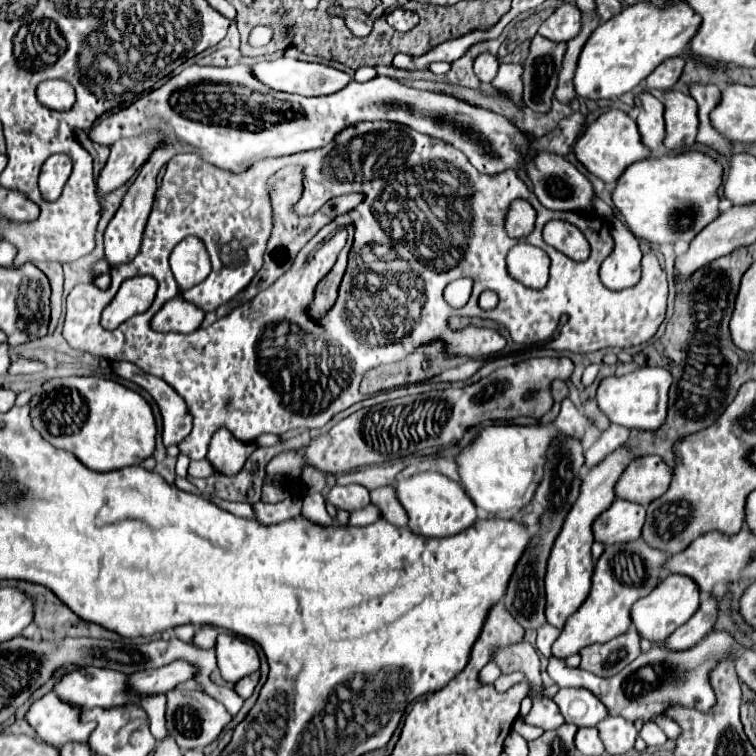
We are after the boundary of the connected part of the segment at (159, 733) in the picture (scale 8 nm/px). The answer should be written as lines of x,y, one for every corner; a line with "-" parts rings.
147,695
145,699
141,699
141,707
147,711
149,719
151,719
151,733
157,741
161,741
167,731
165,731
165,695

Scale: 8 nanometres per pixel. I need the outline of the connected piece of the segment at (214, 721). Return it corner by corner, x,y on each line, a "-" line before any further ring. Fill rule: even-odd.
173,689
167,693
167,731
177,741
183,753
189,749
203,749
213,743
229,721
229,711
203,691
183,693
179,689

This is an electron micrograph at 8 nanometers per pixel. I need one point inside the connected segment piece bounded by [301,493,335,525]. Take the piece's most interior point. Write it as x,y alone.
314,505

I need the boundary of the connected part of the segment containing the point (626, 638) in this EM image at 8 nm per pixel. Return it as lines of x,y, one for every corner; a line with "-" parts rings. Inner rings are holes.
631,627
627,633
607,641
597,643
581,649
581,669
591,671
597,677
613,677
617,675
625,665
629,665
633,659
637,659
639,651
639,635

